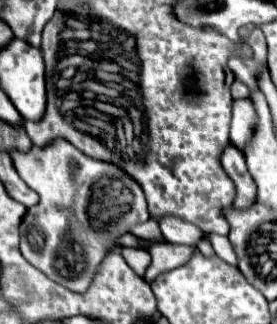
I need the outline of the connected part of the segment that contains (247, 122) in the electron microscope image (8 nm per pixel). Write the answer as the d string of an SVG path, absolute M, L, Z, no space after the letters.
M251 98L233 102L233 120L231 120L231 142L243 150L243 142L251 138L251 130L255 130L255 108L251 106Z

